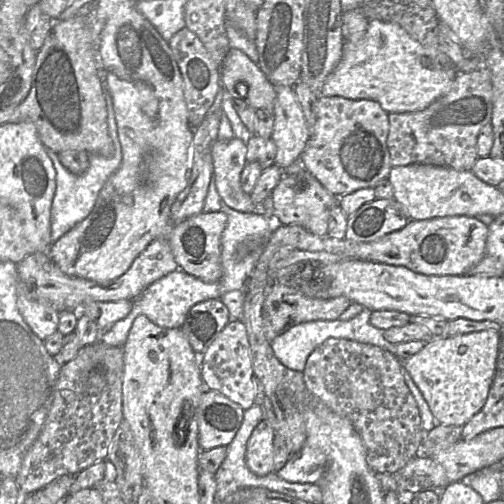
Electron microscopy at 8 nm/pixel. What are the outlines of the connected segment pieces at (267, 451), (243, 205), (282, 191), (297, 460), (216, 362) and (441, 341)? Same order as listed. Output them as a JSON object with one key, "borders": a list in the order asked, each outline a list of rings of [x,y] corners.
{"borders":[[[[264,420],[253,430],[246,446],[246,464],[258,476],[274,471],[273,441],[275,430]]],[[[233,137],[228,141],[216,140],[212,148],[212,161],[213,161],[213,179],[215,187],[221,201],[230,209],[252,213],[257,210],[250,194],[245,193],[240,185],[240,176],[244,169],[246,162],[246,143],[240,139]]],[[[303,169],[296,174],[284,175],[270,196],[276,225],[298,225],[317,236],[327,236],[330,211],[338,205],[339,198],[327,191],[308,171]]],[[[304,443],[301,450],[291,456],[277,474],[292,483],[319,483],[328,467],[326,455],[319,449]]],[[[230,320],[202,355],[201,378],[205,389],[217,391],[243,410],[255,404],[254,371],[247,332],[241,320]]],[[[484,330],[452,337],[437,337],[425,342],[423,349],[402,361],[427,402],[434,418],[443,426],[464,426],[485,405],[496,373],[500,335],[496,330]]]]}

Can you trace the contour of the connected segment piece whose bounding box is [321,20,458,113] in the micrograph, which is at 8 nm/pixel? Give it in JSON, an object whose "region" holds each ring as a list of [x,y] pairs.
{"region":[[[371,20],[361,41],[344,40],[342,58],[326,80],[321,96],[373,100],[387,113],[420,111],[452,88],[457,73],[457,69],[444,70],[430,64],[425,47],[400,25]]]}

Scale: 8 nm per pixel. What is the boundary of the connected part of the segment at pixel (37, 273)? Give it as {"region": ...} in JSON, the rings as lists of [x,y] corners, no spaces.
{"region":[[[166,238],[153,240],[123,275],[109,282],[98,283],[68,276],[51,261],[47,252],[34,252],[16,264],[18,281],[28,287],[32,297],[50,304],[59,312],[75,311],[80,305],[92,302],[133,301],[151,284],[177,269],[178,265]]]}

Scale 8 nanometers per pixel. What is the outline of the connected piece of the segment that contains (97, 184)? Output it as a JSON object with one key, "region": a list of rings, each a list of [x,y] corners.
{"region":[[[102,60],[100,65],[100,81],[102,83],[106,103],[108,134],[112,140],[114,154],[109,158],[105,158],[97,154],[88,154],[88,169],[81,175],[74,175],[62,166],[60,160],[58,159],[57,153],[53,152],[51,149],[45,148],[56,172],[56,188],[50,211],[51,244],[56,242],[61,236],[89,215],[94,207],[101,188],[108,178],[119,168],[122,161],[121,146],[118,139],[118,130],[113,111],[112,99],[106,91],[107,89],[104,84]]]}

